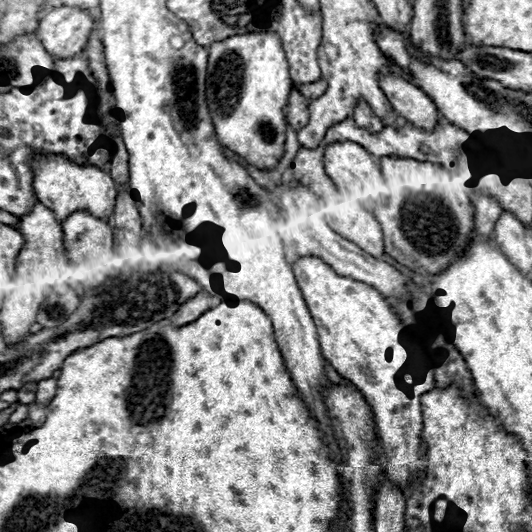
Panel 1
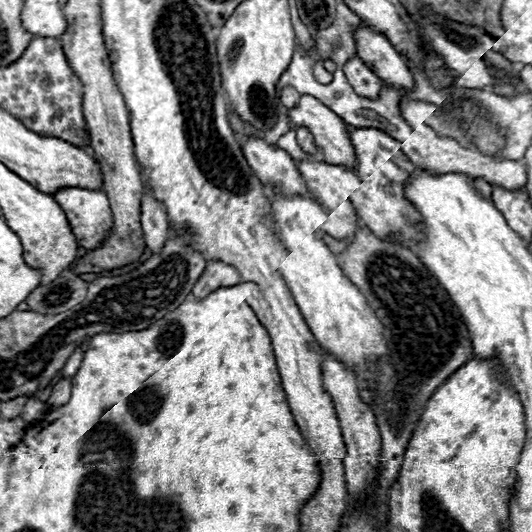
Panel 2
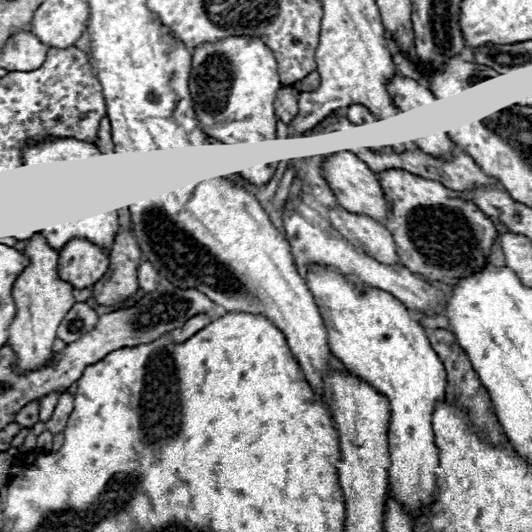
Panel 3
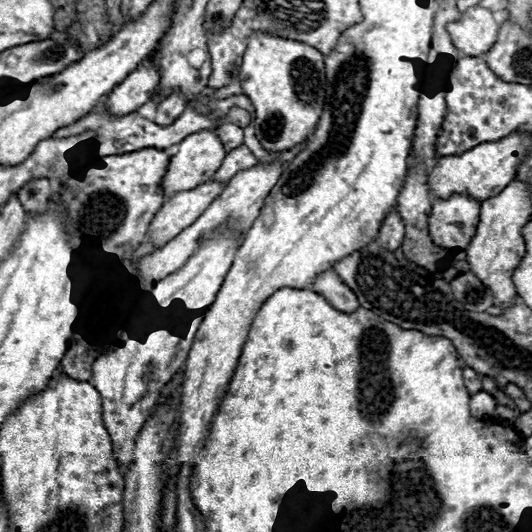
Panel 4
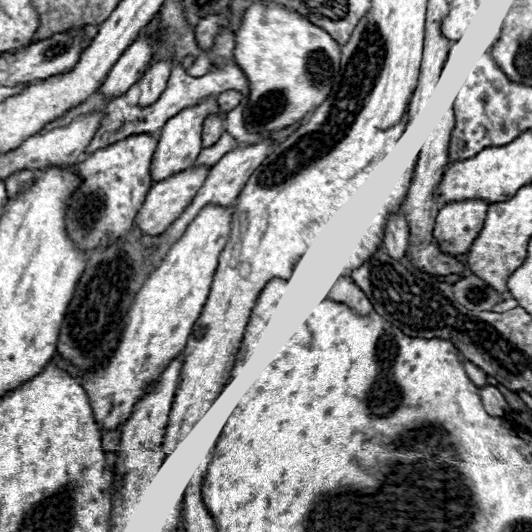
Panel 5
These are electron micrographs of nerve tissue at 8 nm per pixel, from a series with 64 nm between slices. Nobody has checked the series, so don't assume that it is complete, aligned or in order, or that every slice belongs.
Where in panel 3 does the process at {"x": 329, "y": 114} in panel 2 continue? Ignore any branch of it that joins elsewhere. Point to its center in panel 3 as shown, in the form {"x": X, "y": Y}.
{"x": 356, "y": 186}

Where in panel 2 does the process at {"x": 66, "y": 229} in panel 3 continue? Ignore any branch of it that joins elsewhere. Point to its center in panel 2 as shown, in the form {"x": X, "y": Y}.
{"x": 48, "y": 165}

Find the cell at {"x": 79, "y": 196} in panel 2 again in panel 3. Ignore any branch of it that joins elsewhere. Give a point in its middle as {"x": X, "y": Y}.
{"x": 81, "y": 264}

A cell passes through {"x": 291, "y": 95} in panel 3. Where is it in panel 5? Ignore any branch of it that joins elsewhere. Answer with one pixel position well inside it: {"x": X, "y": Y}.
{"x": 228, "y": 101}

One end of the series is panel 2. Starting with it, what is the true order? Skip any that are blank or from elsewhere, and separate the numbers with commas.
2, 5, 4, 1, 3

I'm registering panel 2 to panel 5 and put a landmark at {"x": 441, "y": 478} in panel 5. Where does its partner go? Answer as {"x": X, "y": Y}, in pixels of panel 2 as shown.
{"x": 99, "y": 483}

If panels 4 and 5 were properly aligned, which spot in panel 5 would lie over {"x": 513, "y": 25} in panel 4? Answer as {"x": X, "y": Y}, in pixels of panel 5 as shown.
{"x": 514, "y": 24}

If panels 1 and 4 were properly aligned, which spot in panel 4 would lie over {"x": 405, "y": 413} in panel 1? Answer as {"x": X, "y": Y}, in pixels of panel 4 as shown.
{"x": 116, "y": 409}

